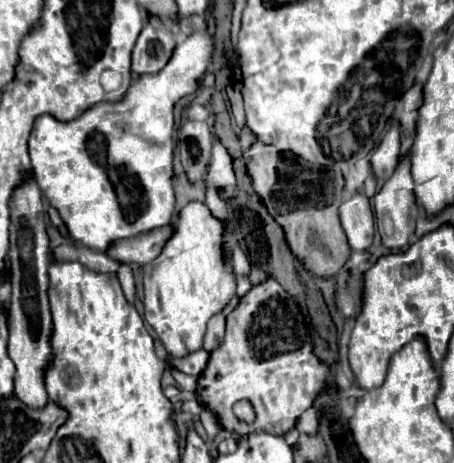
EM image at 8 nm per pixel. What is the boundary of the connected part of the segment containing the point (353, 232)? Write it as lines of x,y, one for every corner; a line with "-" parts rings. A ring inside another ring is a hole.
354,192
340,204
342,228
352,250
366,250
374,238
374,214
364,192

